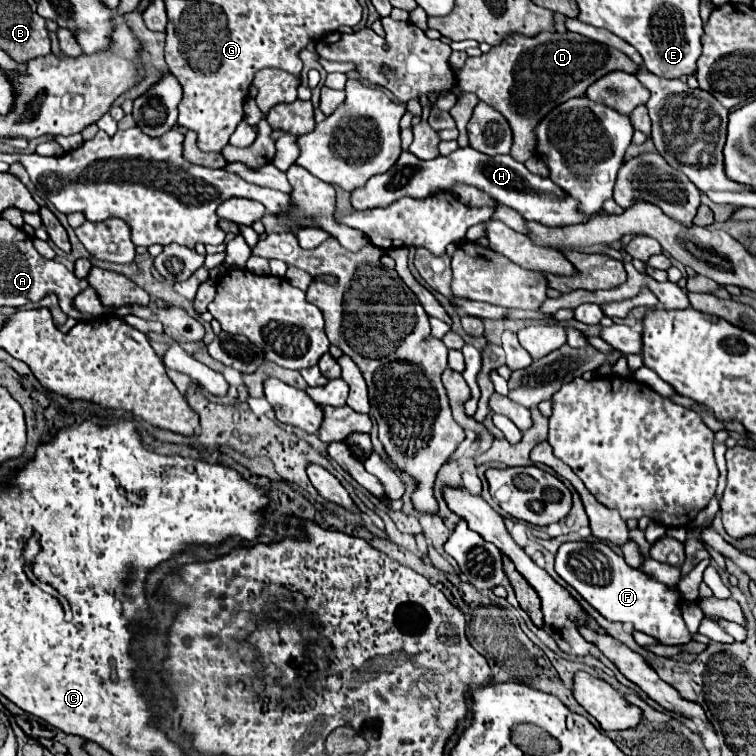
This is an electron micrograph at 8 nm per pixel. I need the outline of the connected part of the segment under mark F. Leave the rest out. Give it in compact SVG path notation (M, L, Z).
M565 542L557 554L555 554L555 572L569 584L573 586L593 608L597 608L607 620L613 622L631 622L635 626L635 630L641 630L645 634L655 636L661 644L685 644L691 640L691 634L681 618L681 610L679 610L679 600L677 596L661 582L657 582L655 578L647 576L643 570L639 568L631 568L623 556L615 554L607 544L603 542Z

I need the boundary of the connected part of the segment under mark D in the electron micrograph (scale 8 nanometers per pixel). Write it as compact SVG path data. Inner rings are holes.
M541 32L533 38L507 36L503 44L493 46L487 54L481 54L479 58L467 58L465 66L457 72L457 80L463 92L475 92L479 100L487 102L509 120L511 128L515 130L511 156L519 162L525 162L535 152L535 134L531 128L539 116L545 116L563 100L585 96L587 86L599 76L613 70L625 70L633 74L635 68L637 64L623 56L623 52L587 40L585 36L573 32Z

